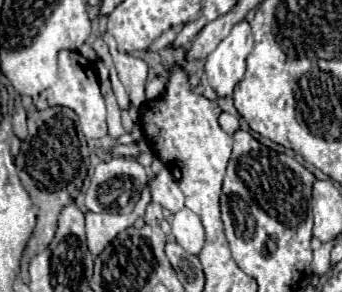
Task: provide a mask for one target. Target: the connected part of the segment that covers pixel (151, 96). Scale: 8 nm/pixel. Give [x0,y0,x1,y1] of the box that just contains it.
[147,76,165,100]

